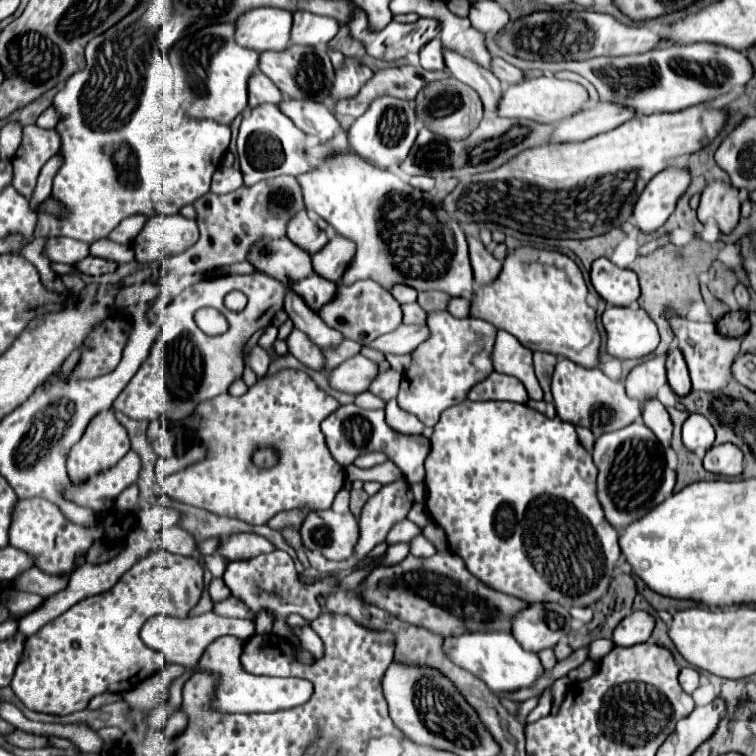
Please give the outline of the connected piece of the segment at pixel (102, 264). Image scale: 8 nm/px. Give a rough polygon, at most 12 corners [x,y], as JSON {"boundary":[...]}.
{"boundary":[[88,256],[76,264],[82,274],[102,276],[118,268],[116,262]]}

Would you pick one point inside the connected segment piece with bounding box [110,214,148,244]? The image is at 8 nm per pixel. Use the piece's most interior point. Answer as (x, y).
(126, 231)

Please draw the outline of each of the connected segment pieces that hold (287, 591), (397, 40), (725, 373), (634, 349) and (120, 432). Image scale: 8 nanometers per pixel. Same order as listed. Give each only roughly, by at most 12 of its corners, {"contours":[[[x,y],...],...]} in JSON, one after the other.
{"contours":[[[284,550],[230,562],[224,582],[254,616],[274,616],[272,632],[314,662],[290,632],[294,613],[322,608]],[[354,6],[346,26],[370,56],[398,60],[436,38],[436,20],[372,30]],[[668,314],[692,390],[722,390],[740,342]],[[606,308],[606,350],[644,358],[660,342],[642,308]],[[114,410],[98,414],[68,454],[72,484],[110,470],[130,450]]]}

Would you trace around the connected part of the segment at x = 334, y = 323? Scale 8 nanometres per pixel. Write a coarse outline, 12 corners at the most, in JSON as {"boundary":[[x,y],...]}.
{"boundary":[[372,280],[338,286],[318,312],[362,346],[402,324],[400,304]]}

